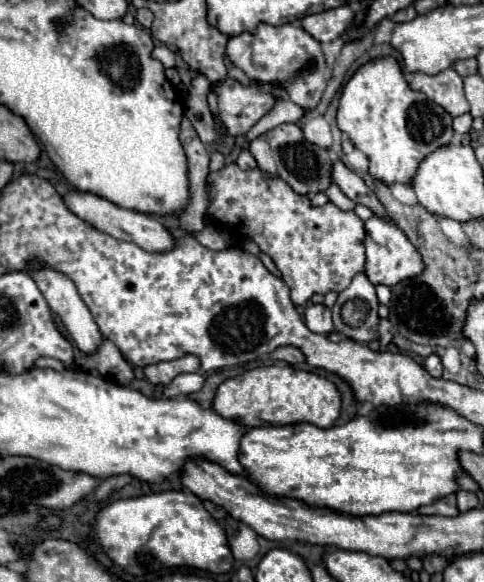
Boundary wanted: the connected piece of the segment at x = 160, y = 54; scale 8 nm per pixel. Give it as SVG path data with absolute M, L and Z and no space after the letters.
M159 45L159 47L153 49L153 59L161 61L163 67L173 67L175 65L175 53L165 45Z

